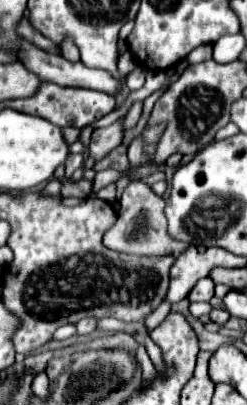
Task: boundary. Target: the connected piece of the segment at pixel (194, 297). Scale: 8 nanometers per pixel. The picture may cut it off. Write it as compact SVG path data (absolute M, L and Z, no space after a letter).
M205 277L193 287L193 291L189 293L189 299L191 301L209 301L213 297L213 287L215 287L215 283L209 277Z

